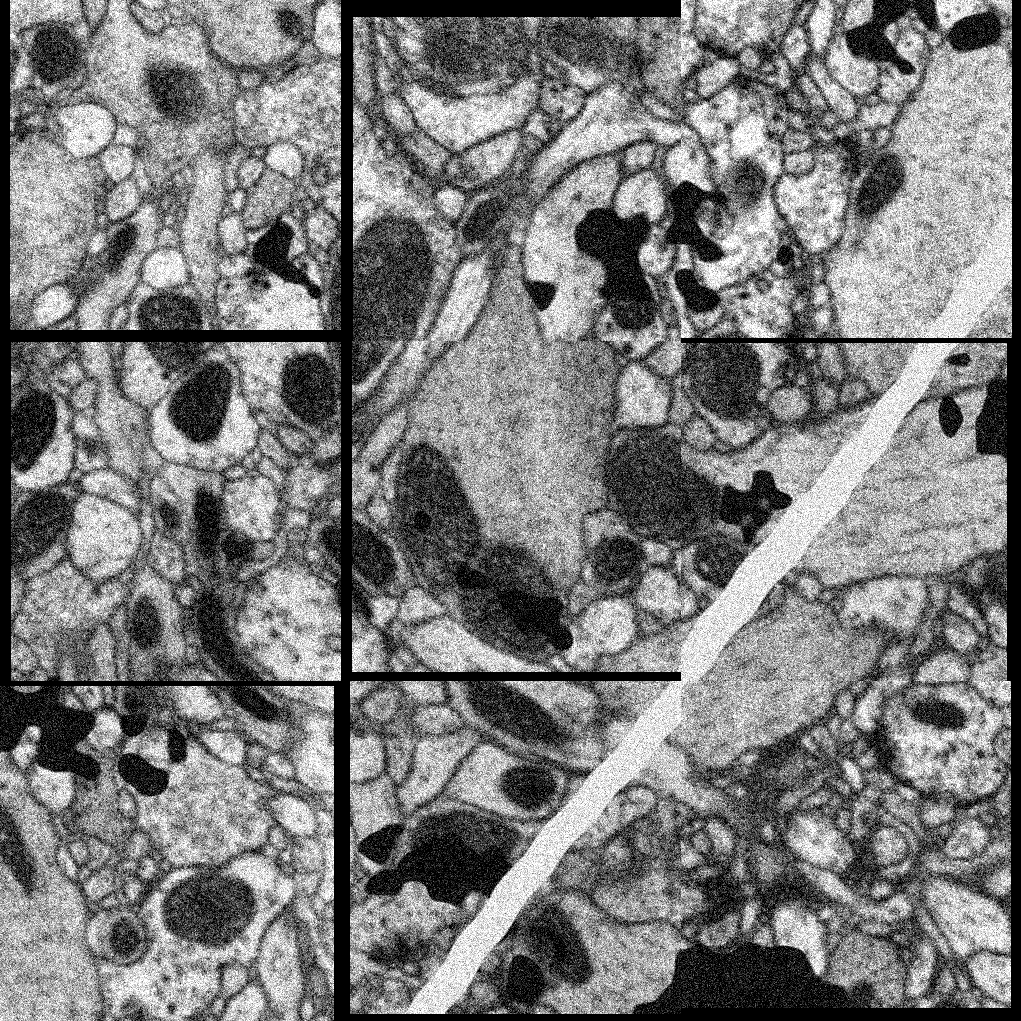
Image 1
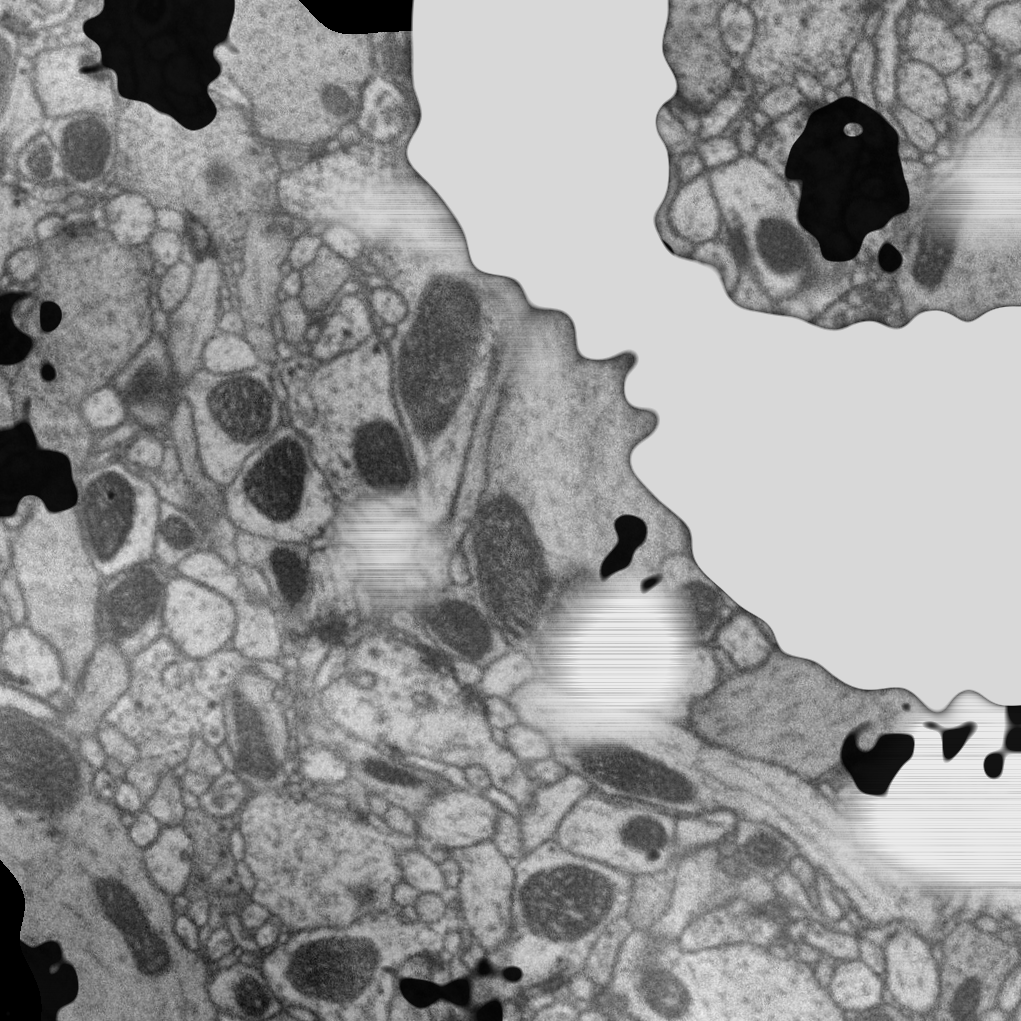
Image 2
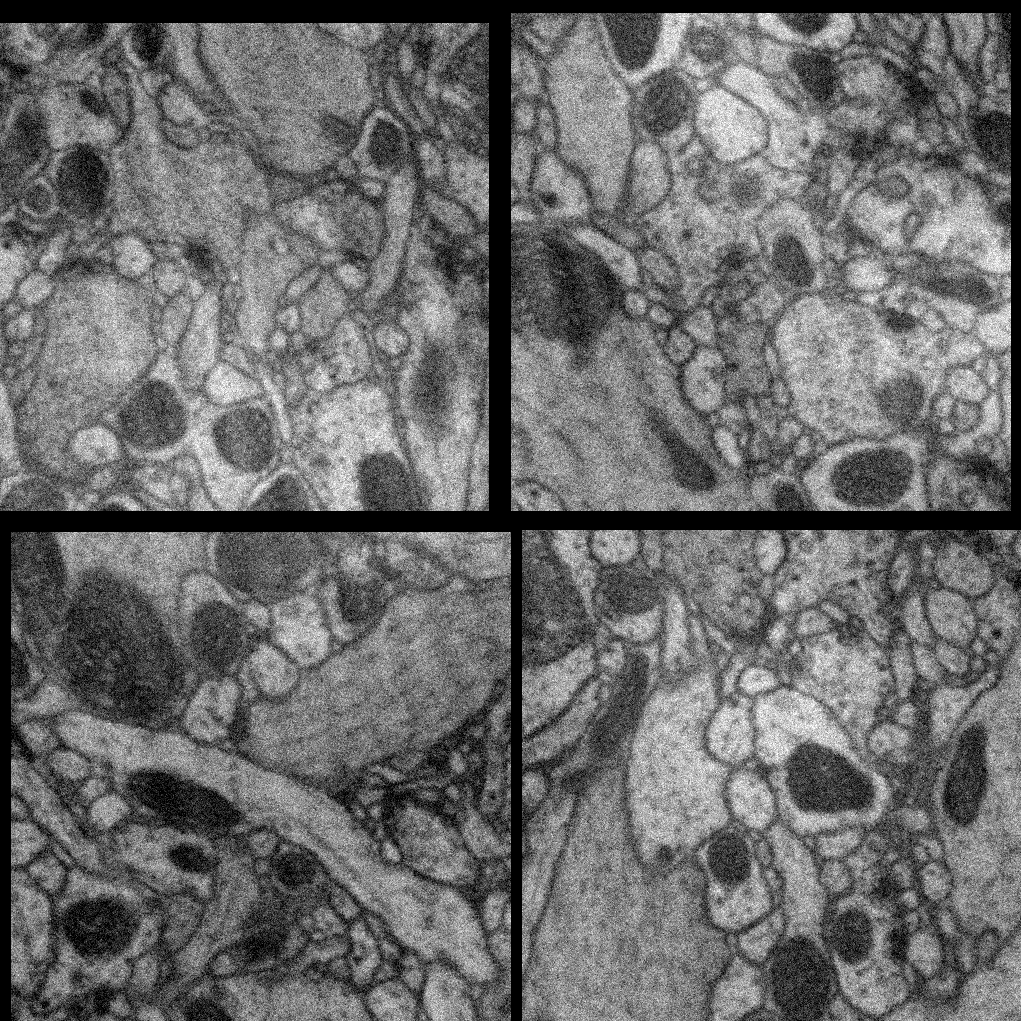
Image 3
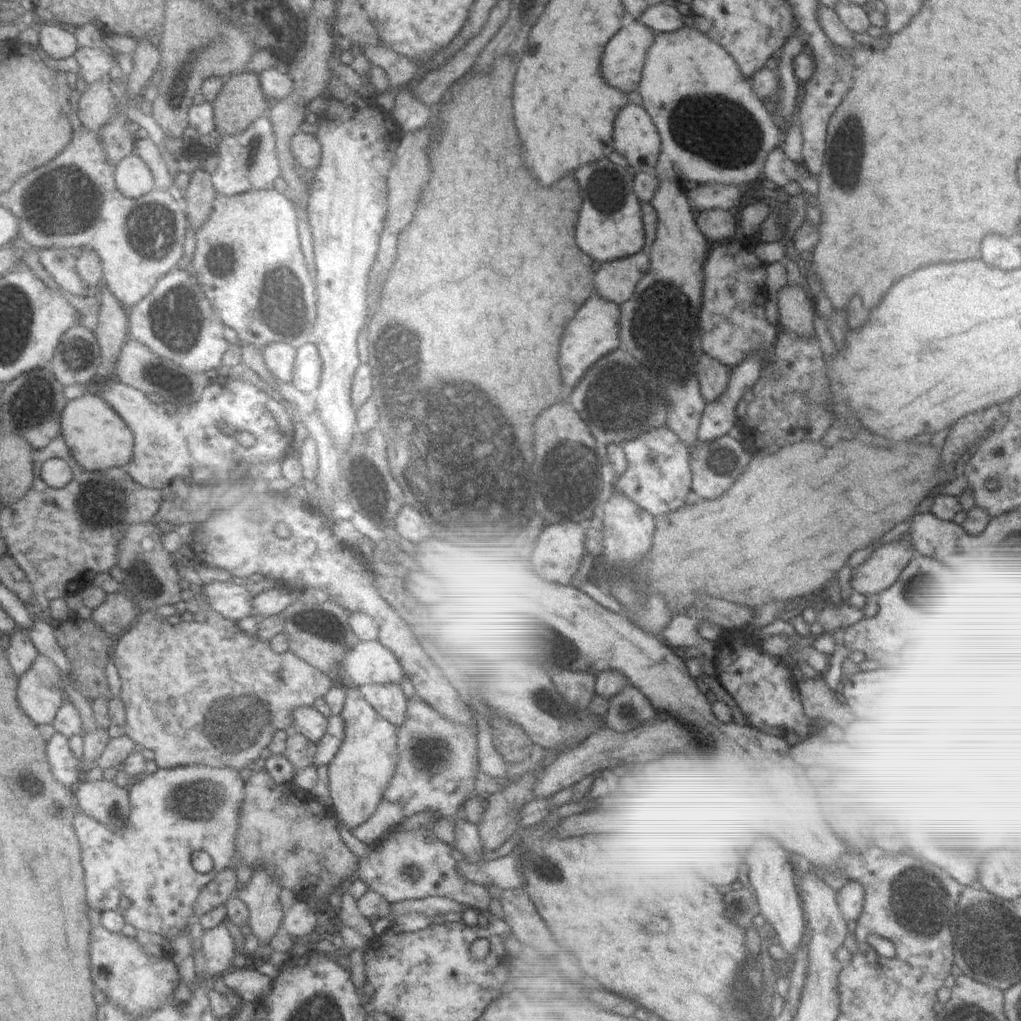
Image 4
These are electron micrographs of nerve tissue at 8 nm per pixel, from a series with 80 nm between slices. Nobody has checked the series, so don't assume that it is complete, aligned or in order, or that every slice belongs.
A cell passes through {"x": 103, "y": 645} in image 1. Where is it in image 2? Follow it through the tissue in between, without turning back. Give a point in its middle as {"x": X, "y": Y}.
{"x": 203, "y": 760}

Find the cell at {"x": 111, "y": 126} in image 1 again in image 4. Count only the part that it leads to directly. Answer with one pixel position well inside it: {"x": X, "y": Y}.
{"x": 59, "y": 45}

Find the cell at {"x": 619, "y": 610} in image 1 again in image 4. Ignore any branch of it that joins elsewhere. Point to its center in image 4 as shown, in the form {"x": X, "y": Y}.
{"x": 559, "y": 553}

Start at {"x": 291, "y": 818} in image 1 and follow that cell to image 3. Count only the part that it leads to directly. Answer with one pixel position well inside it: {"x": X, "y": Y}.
{"x": 965, "y": 384}

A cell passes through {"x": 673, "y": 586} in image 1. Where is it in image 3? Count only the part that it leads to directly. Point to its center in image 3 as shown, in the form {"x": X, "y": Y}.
{"x": 275, "y": 675}

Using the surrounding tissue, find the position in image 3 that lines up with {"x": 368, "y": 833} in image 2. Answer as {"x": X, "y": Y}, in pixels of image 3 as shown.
{"x": 902, "y": 340}

